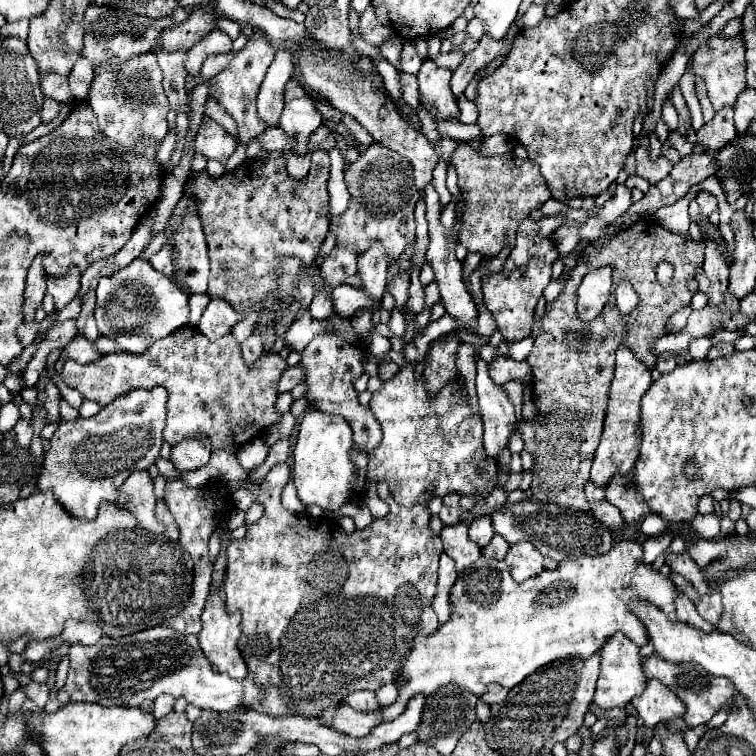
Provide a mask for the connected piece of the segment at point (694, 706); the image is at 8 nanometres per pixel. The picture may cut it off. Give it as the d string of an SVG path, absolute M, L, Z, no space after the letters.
M651 656L643 662L643 672L647 678L657 678L661 680L663 684L667 684L685 704L687 704L687 712L685 712L685 722L693 728L693 726L701 726L701 724L707 724L713 714L721 708L725 710L731 710L733 702L735 702L735 688L733 684L727 680L727 678L717 678L717 676L711 676L707 674L703 668L699 668L699 664L691 664L691 662L683 662L683 664L671 664L671 662L665 662L661 660L659 656Z

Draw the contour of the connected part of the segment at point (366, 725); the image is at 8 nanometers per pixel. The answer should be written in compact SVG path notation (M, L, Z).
M341 704L339 716L335 716L335 724L331 724L331 728L347 736L361 738L367 736L377 724L379 724L379 712L363 714L363 712L355 712L353 708L347 708L347 704Z

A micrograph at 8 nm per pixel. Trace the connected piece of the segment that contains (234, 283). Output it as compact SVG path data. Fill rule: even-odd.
M313 152L311 156L311 170L307 174L305 180L293 180L287 170L285 170L285 158L283 156L277 156L277 158L271 158L267 162L261 162L261 160L247 160L243 162L239 168L231 170L231 172L225 172L223 176L219 178L211 178L207 174L207 170L201 170L201 172L191 172L189 174L189 180L191 180L191 186L193 186L193 194L199 202L199 216L201 216L201 222L203 222L203 230L205 230L205 236L207 236L207 244L209 244L209 258L211 258L211 276L209 276L209 290L207 294L211 298L223 298L227 300L229 304L233 304L235 308L245 308L247 312L251 310L263 310L261 308L261 302L267 298L267 294L275 294L281 298L281 294L277 292L277 270L279 270L279 262L283 256L297 256L301 258L307 266L315 262L317 254L319 254L319 248L329 232L329 194L327 194L327 180L329 180L329 154L327 152Z

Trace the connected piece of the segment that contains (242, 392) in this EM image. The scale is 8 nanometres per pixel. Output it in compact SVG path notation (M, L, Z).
M271 310L259 316L259 324L263 324L265 352L251 366L243 362L241 348L231 333L211 342L197 328L185 326L175 334L157 340L143 354L111 352L103 354L99 364L79 364L75 360L67 360L63 366L63 382L69 388L79 390L83 398L95 400L101 406L111 404L117 396L135 388L163 386L169 392L167 422L163 430L165 442L177 444L187 436L207 432L213 448L237 454L239 446L263 436L269 426L279 424L281 420L275 410L279 396L277 382L289 364L279 354L273 354L277 336L271 332L271 320L275 320L275 312Z

